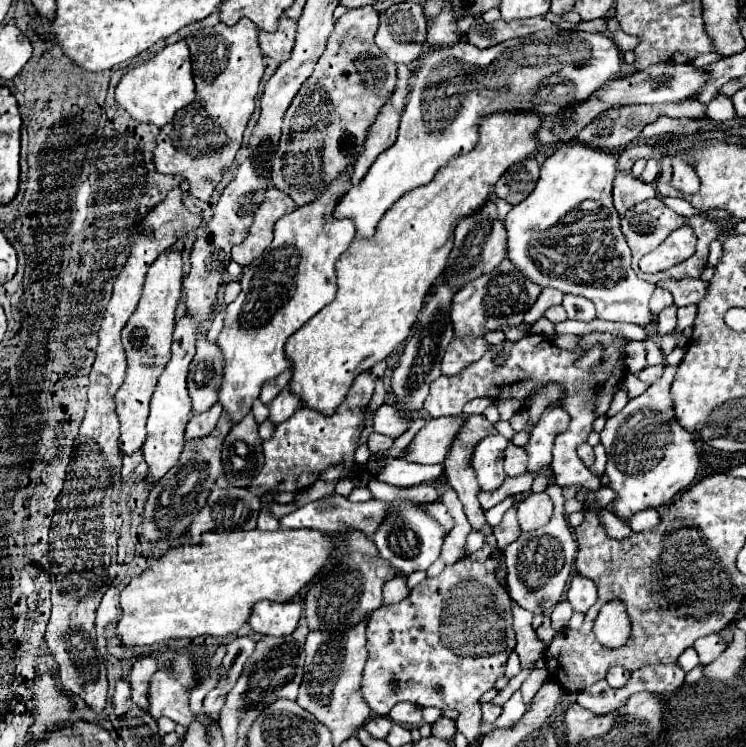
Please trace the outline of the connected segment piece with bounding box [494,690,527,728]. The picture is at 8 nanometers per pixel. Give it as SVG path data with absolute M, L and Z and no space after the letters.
M518 690L503 705L503 712L495 721L494 726L496 728L510 728L522 718L526 710L527 706L523 702L520 690Z

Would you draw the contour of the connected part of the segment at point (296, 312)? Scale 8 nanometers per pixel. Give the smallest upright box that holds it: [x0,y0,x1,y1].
[218,165,356,423]

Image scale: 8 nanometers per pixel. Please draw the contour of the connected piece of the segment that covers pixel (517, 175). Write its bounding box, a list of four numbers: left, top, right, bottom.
[496,159,540,205]

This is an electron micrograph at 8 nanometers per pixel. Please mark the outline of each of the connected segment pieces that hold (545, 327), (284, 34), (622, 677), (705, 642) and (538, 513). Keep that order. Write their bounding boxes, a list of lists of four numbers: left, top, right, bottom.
[[528,317,554,339],[260,17,296,63],[606,667,628,687],[694,635,728,665],[518,493,552,531]]

